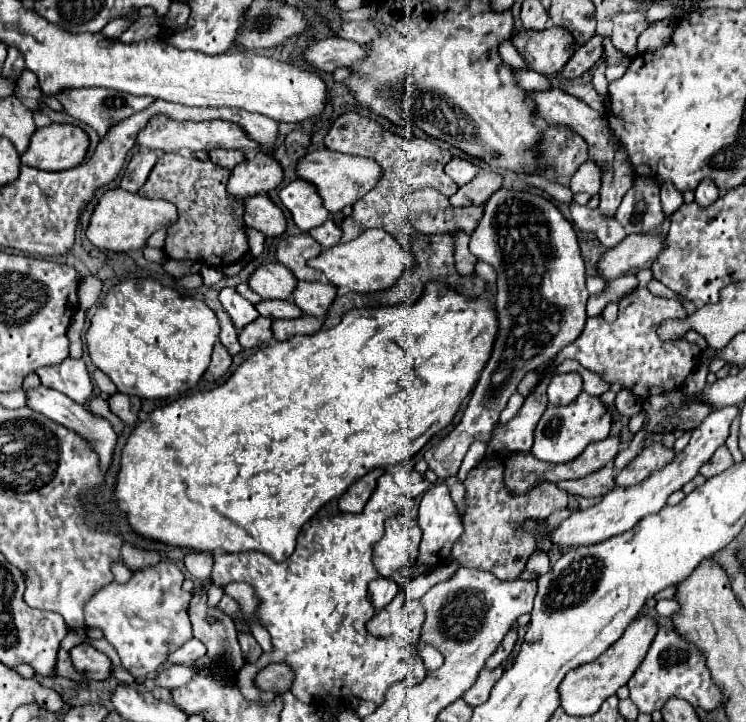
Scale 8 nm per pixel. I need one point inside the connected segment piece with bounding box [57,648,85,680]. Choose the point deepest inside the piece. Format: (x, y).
(64, 668)

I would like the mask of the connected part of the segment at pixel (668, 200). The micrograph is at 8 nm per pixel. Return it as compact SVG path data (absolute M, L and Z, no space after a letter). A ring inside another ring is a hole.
M665 184L665 186L661 186L661 204L663 204L663 212L667 216L671 216L683 204L683 196L673 188L673 184Z

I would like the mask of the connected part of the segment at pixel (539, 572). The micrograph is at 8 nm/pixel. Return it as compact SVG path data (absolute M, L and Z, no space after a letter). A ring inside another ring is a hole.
M535 550L531 556L529 556L529 562L527 562L527 568L529 572L533 572L537 578L547 574L549 572L549 556L541 550Z

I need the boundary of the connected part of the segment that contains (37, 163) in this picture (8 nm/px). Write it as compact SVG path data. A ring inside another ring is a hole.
M49 124L35 130L21 162L39 170L61 172L79 166L87 148L89 136L83 128L73 124Z

